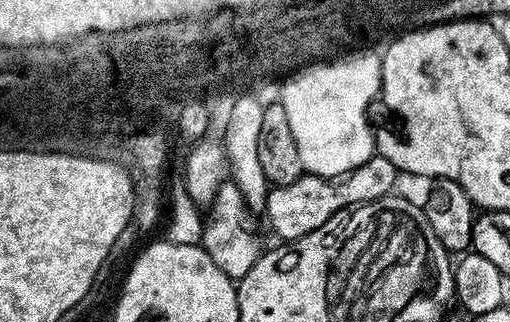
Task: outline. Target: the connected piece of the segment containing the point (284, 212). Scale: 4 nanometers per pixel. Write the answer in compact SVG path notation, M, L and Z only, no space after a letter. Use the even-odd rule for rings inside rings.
M377 154L371 156L369 162L364 166L360 166L354 172L349 172L345 178L339 179L337 182L325 176L304 174L299 180L292 182L288 186L271 187L270 192L266 195L264 215L266 215L267 221L265 220L265 223L268 228L268 223L270 223L271 230L280 239L286 240L282 242L293 242L312 234L312 230L324 226L324 222L328 222L328 218L332 218L338 212L347 211L360 204L371 204L372 201L380 199L381 196L391 195L395 191L394 183L398 179L400 179L400 173L396 165L388 162L388 158Z

